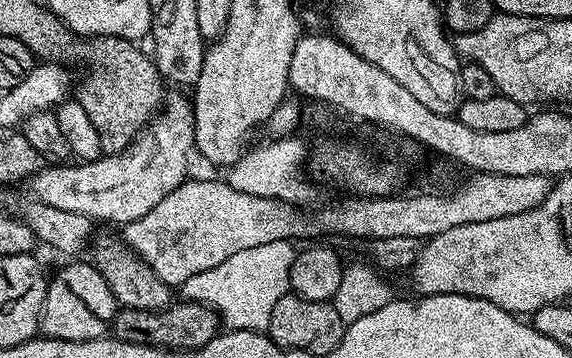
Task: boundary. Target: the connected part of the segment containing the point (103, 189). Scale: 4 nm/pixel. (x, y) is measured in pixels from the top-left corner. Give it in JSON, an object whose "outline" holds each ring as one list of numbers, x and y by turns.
{"outline":[[169,94,162,110,141,129,132,144,117,155,101,154,95,161,80,161,77,167,46,165,30,180,31,198,38,203,82,213,88,219,123,225,146,217,162,197,174,193,189,178,188,158,194,155,194,117,187,98]]}

